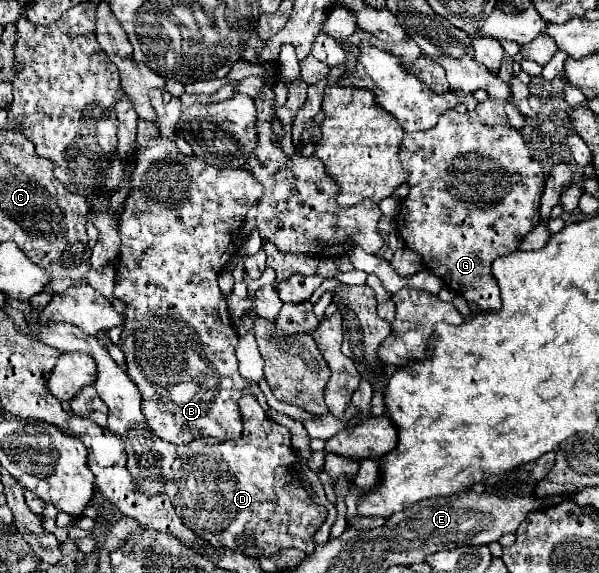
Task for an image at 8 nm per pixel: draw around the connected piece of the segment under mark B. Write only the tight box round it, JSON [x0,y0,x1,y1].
[113,89,269,447]

